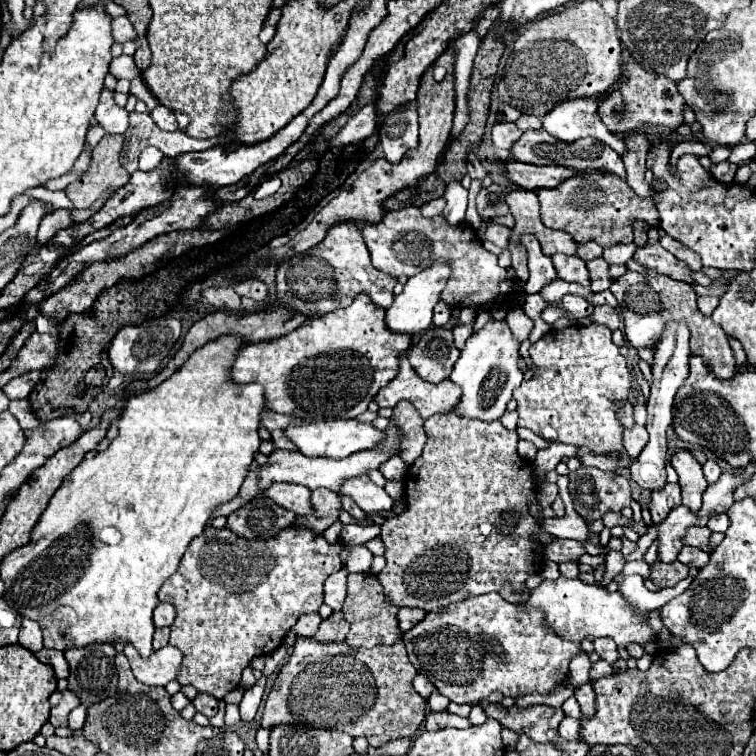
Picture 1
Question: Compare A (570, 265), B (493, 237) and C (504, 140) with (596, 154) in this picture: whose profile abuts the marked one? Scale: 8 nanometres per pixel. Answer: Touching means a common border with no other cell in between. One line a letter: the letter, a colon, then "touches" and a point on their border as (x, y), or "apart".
A: apart
B: apart
C: touches (515, 142)

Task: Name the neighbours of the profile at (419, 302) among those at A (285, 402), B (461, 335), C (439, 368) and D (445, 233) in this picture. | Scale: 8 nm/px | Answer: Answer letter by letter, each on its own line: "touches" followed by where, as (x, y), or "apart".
A: touches (394, 333)
B: apart
C: touches (422, 332)
D: touches (431, 266)

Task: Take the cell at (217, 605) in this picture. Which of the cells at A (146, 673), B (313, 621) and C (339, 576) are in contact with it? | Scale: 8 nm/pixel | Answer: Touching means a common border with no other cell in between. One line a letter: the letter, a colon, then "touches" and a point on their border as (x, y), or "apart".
A: touches (181, 658)
B: touches (303, 614)
C: touches (324, 583)

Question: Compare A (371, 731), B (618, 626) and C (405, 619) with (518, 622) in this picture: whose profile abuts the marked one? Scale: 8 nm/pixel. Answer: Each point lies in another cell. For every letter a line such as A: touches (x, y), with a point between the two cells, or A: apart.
A: touches (408, 657)
B: touches (545, 626)
C: touches (416, 623)

